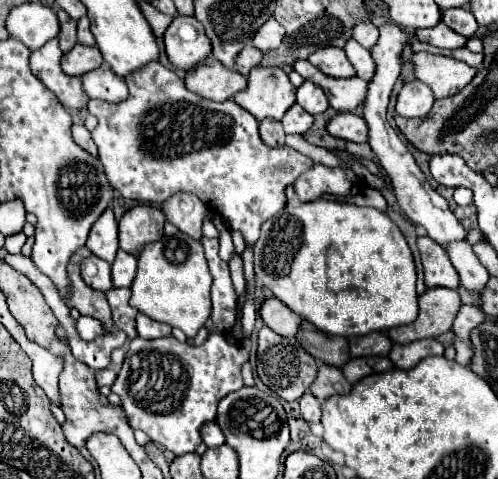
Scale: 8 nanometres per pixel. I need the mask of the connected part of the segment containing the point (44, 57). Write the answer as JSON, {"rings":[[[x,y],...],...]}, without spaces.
{"rings":[[[52,39],[44,47],[32,51],[30,69],[58,97],[64,107],[82,111],[90,101],[82,89],[82,79],[66,75],[60,67],[60,61],[62,51],[58,47],[58,39]]]}

